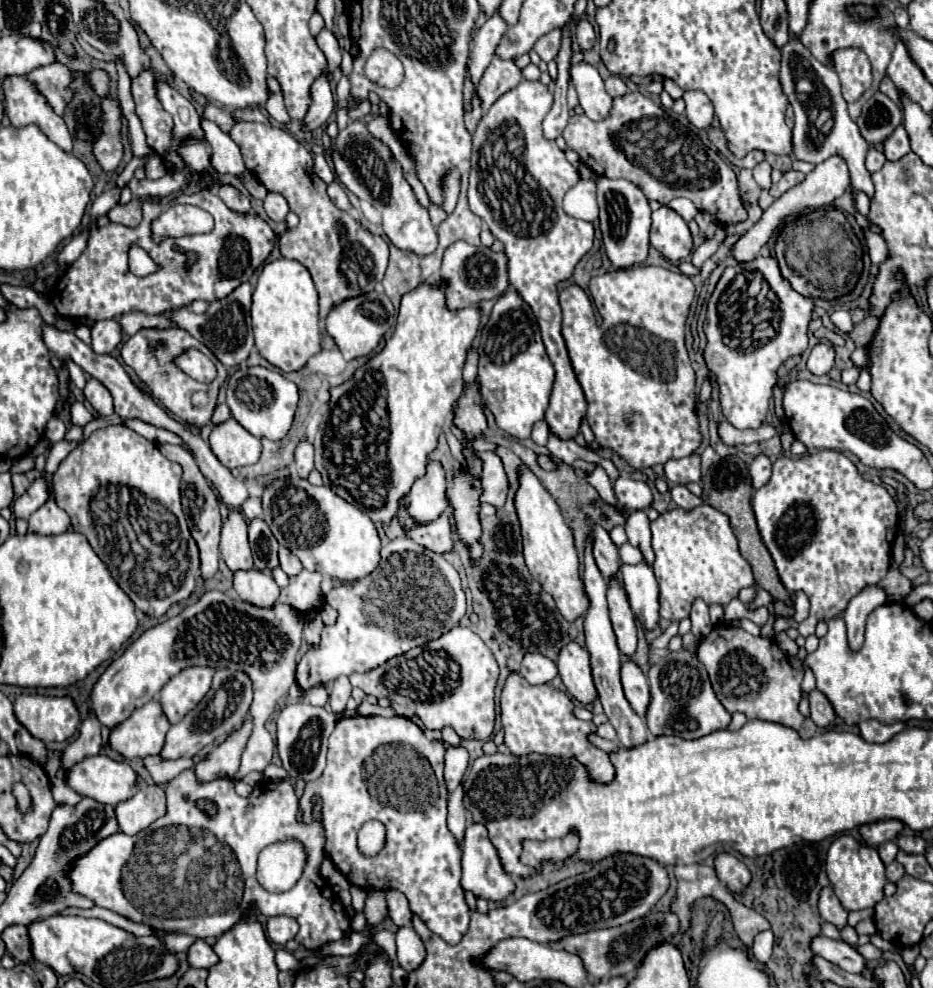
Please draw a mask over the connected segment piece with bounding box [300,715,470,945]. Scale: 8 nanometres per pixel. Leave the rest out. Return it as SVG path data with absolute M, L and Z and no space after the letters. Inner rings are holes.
M342 717L330 735L330 747L328 747L328 765L322 771L322 775L316 781L310 781L304 789L304 795L300 797L300 807L302 807L302 817L306 823L312 819L312 803L310 797L314 793L320 793L324 801L322 809L322 823L326 831L326 847L328 847L328 857L332 863L346 875L346 879L364 889L364 891L386 891L386 889L398 889L406 895L412 913L420 915L420 919L426 923L430 931L440 935L446 943L460 943L464 933L468 931L470 923L470 909L464 901L464 891L460 887L460 845L456 837L448 831L446 827L446 801L448 801L448 791L444 785L444 745L438 741L428 741L426 735L418 725L414 725L408 717ZM386 747L384 753L386 759L374 761L376 749ZM410 749L418 753L422 761L410 759ZM378 819L386 825L388 831L388 841L386 847L382 849L380 855L376 857L364 857L358 851L356 845L356 835L358 829L370 821Z

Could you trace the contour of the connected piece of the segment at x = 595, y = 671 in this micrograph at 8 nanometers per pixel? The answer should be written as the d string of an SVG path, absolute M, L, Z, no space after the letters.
M590 535L586 539L582 581L584 581L584 589L586 589L588 601L590 601L590 607L588 607L586 615L584 615L584 635L586 635L586 649L590 653L592 679L594 679L594 685L596 685L598 699L600 699L600 703L604 707L604 713L608 715L612 727L618 733L620 745L622 747L638 747L638 745L648 741L648 729L646 729L644 719L638 717L632 711L632 707L626 701L624 691L622 691L622 683L620 683L620 651L618 651L618 645L616 645L616 635L612 631L612 623L610 623L610 615L608 615L608 601L606 601L606 589L608 587L606 587L606 581L600 575L600 569L598 569L594 557L592 557L592 537Z

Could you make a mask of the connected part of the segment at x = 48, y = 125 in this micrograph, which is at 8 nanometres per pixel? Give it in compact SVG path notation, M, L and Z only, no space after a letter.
M6 77L2 79L2 89L6 97L6 115L12 127L36 125L60 149L66 153L72 151L72 137L64 119L58 117L48 103L44 103L44 97L36 91L36 87L32 87L32 83L28 83L26 77Z

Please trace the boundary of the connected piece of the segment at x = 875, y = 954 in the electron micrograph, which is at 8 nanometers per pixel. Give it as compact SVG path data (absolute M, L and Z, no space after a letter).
M868 943L868 945L856 945L854 949L856 949L866 961L880 961L880 957L882 957L882 951L876 949L872 943Z

